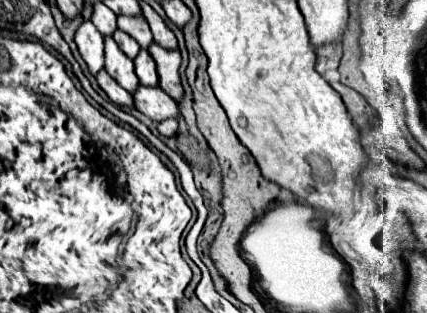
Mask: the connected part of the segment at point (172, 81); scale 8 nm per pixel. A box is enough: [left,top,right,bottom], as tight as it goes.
[149,42,183,102]

